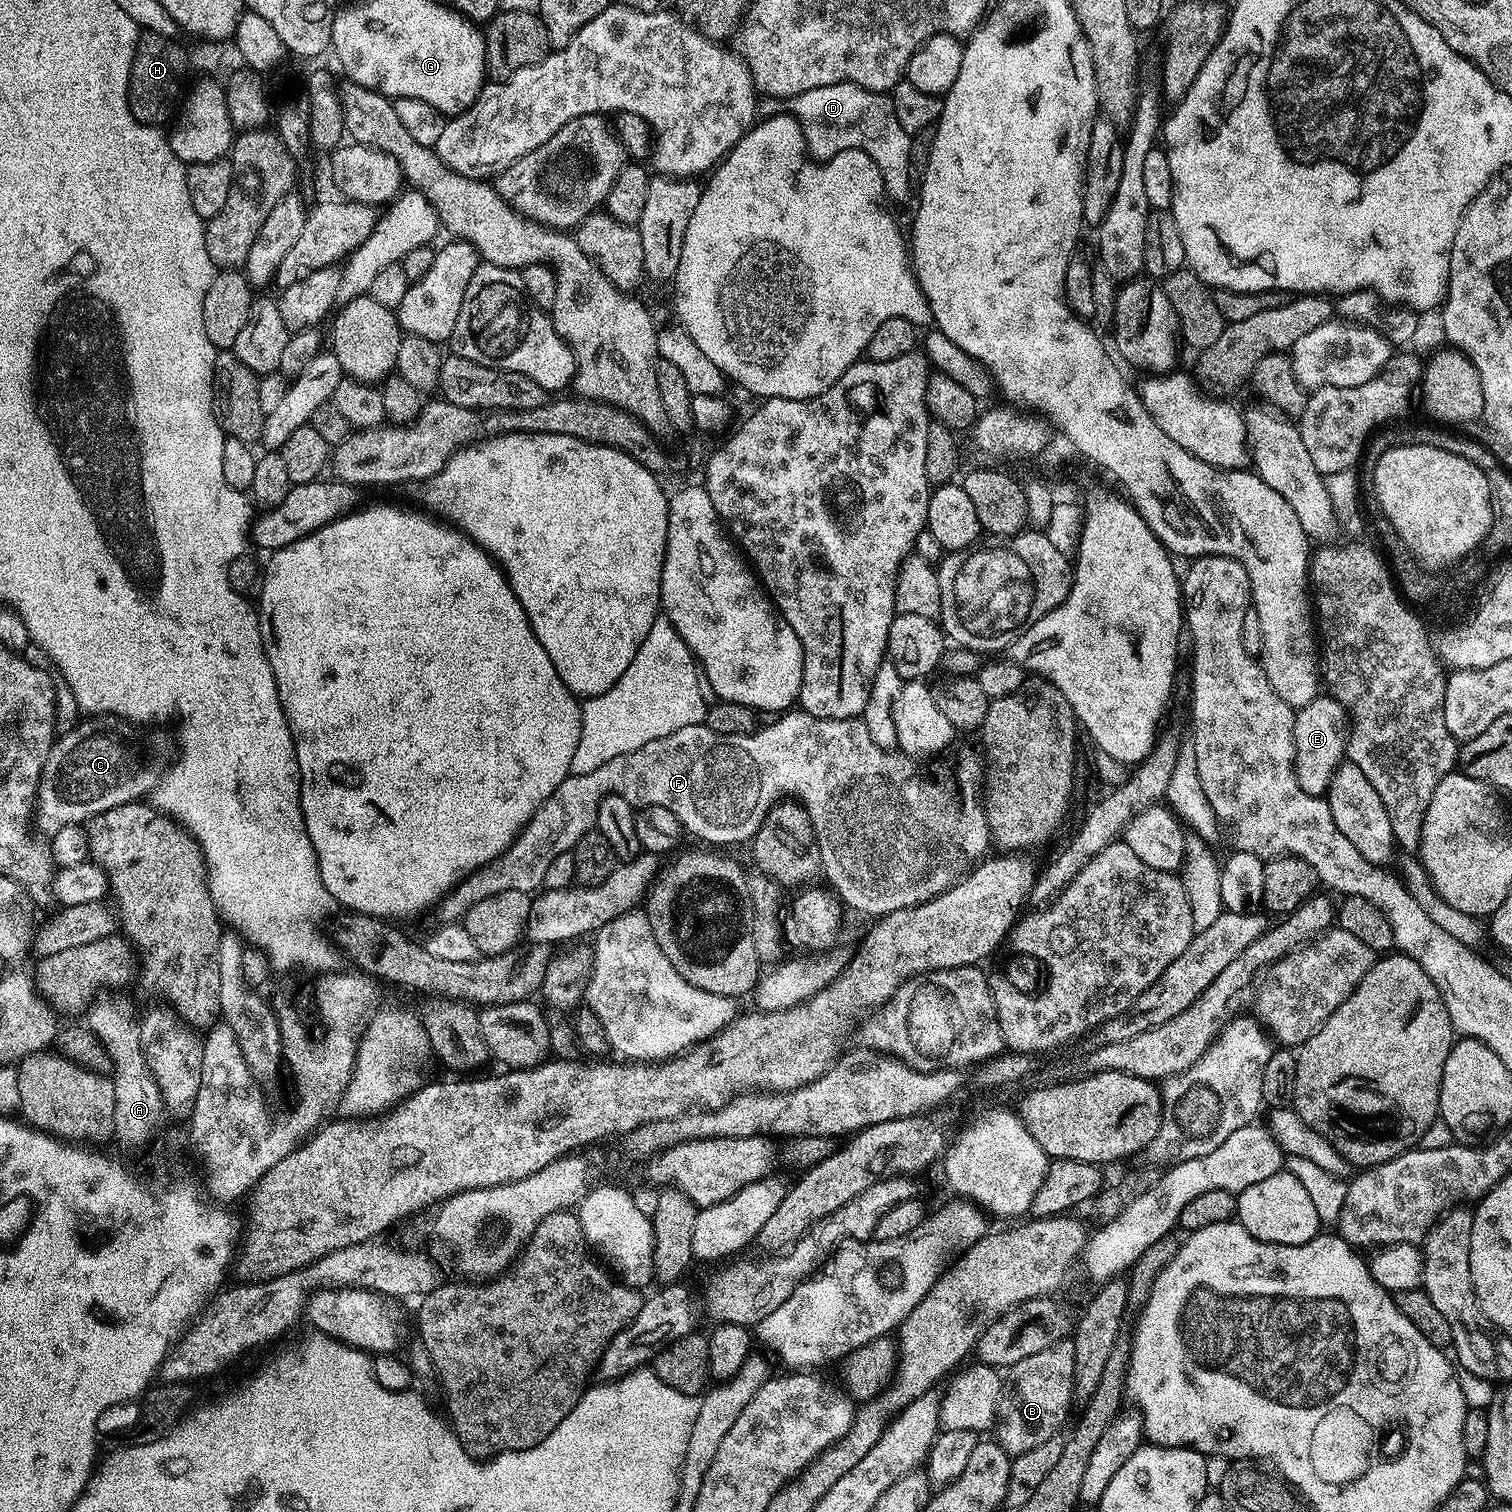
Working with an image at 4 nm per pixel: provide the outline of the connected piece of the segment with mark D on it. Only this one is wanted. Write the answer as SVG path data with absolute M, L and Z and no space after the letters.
M843 83L806 90L806 94L792 97L790 107L790 115L800 124L804 146L811 159L823 162L842 150L862 150L874 158L874 166L878 166L878 174L882 174L887 199L907 198L912 137L898 126L891 95L867 92L857 84Z

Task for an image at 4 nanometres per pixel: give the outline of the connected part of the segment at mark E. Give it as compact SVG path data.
M1317 694L1306 706L1295 709L1295 713L1292 770L1298 786L1302 786L1306 794L1323 797L1333 772L1346 754L1346 713L1341 704L1327 694Z

